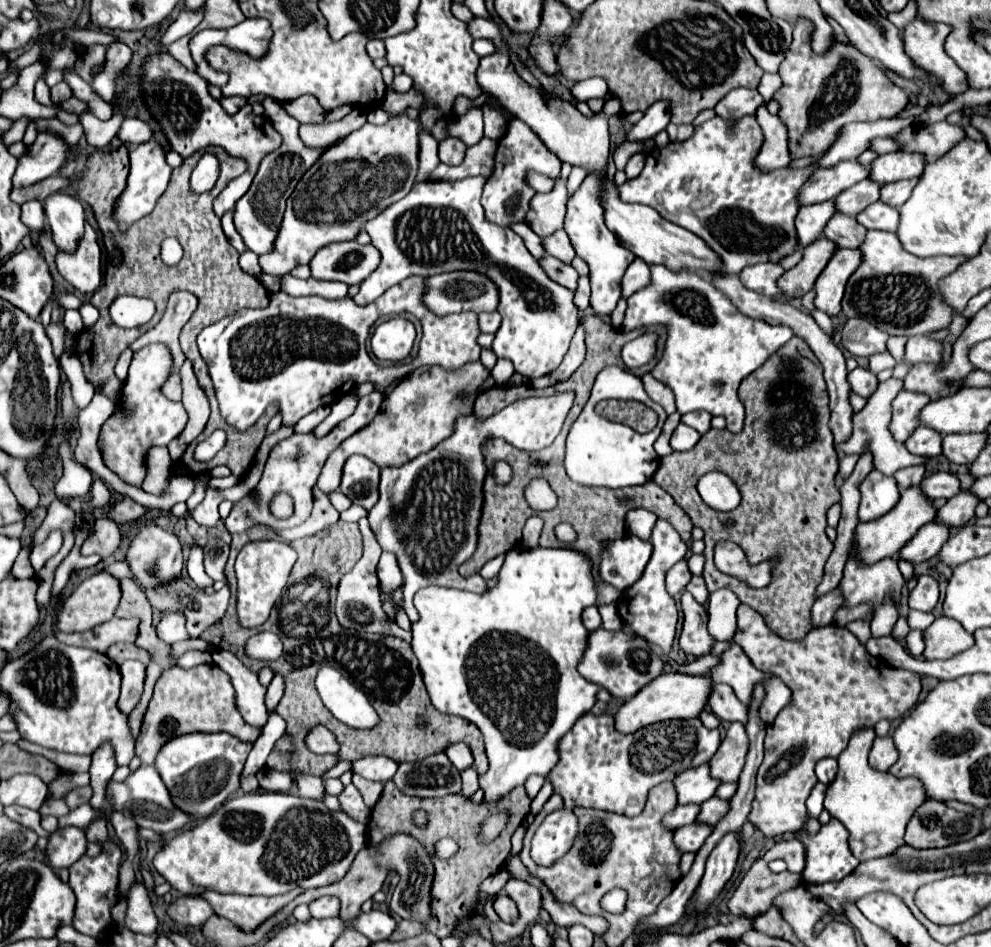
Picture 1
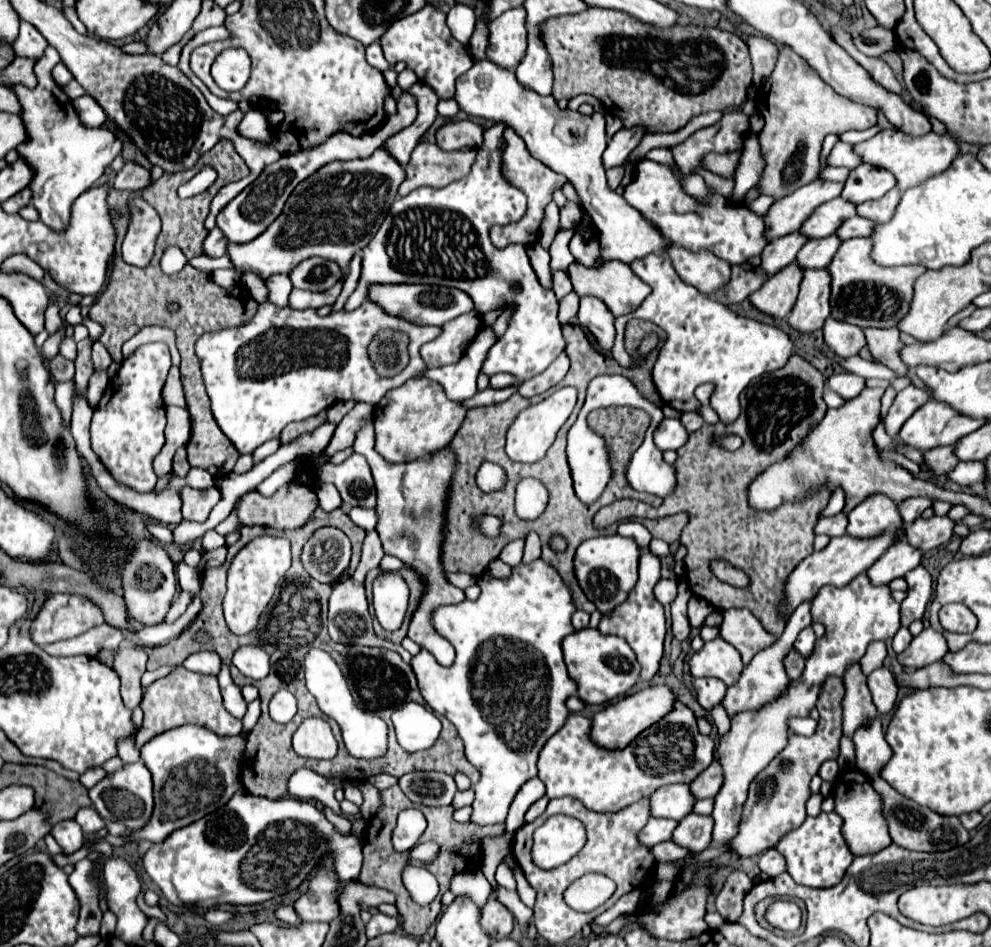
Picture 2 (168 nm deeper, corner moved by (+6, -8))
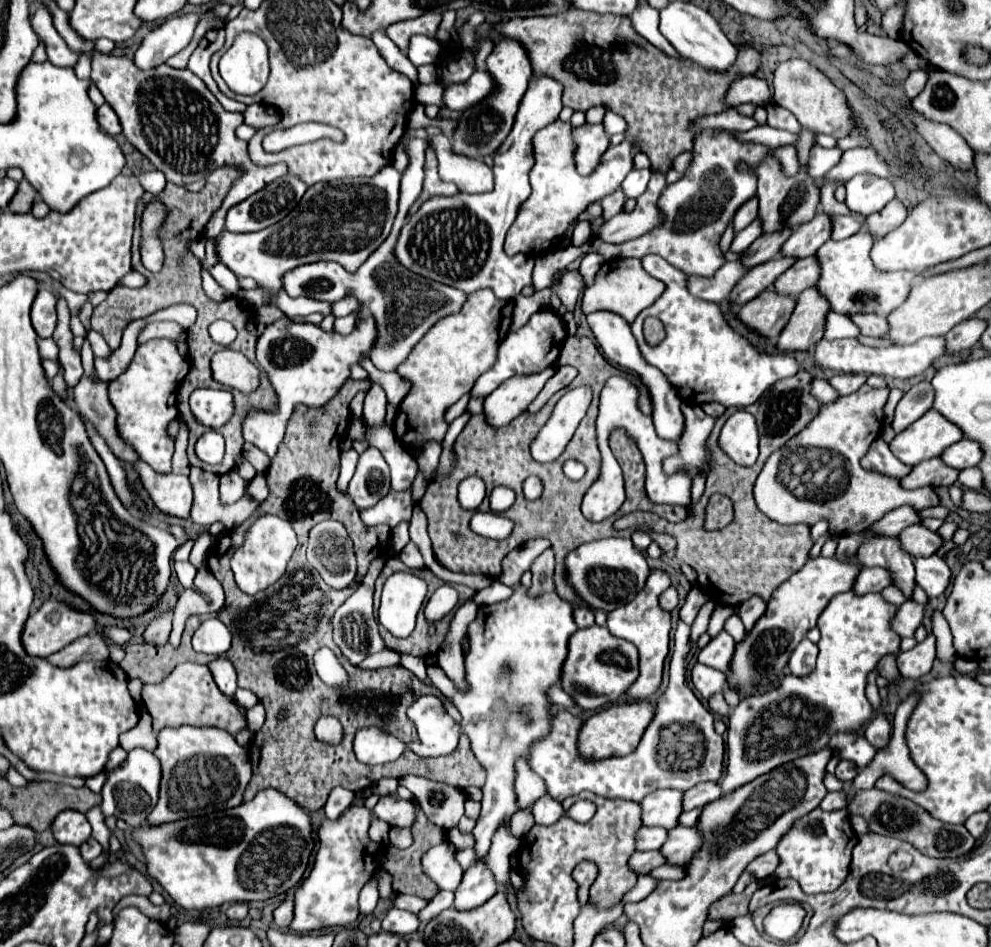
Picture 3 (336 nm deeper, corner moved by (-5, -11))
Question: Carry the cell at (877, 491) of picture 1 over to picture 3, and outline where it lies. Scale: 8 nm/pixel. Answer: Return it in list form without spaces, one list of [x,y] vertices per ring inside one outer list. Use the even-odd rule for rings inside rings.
[[[868,533],[858,549],[858,559],[864,567],[888,569],[894,575],[894,585],[910,599],[914,587],[914,563],[912,555],[902,549],[898,537]]]

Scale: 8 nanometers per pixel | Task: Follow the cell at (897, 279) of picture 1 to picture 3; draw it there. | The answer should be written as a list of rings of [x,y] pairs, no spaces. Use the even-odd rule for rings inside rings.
[[[844,215],[834,217],[832,239],[826,241],[818,249],[818,259],[820,259],[820,267],[822,267],[818,289],[822,291],[822,295],[828,297],[832,311],[842,313],[846,317],[852,317],[854,313],[876,313],[876,315],[888,317],[894,309],[898,309],[908,299],[912,281],[918,277],[918,273],[878,271],[868,255],[870,247],[872,247],[872,235],[868,231],[860,231],[860,233],[858,231],[860,231],[860,223],[856,219],[844,217]]]

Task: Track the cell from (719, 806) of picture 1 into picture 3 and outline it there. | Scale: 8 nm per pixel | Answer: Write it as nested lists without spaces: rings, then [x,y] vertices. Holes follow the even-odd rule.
[[[674,827],[670,829],[668,835],[668,843],[664,843],[664,847],[660,851],[664,851],[664,855],[668,855],[668,863],[690,863],[692,857],[700,851],[704,843],[704,835],[698,827]]]

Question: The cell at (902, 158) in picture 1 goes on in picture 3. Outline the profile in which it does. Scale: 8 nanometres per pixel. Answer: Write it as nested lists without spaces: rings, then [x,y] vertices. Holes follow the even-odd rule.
[[[856,175],[846,183],[846,205],[866,217],[884,209],[894,197],[894,185],[876,175]]]

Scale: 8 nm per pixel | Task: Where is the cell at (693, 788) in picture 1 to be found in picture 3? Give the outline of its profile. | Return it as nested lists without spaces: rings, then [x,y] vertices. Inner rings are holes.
[[[660,789],[652,795],[646,795],[642,805],[642,819],[646,827],[664,827],[672,829],[678,825],[678,819],[682,815],[682,791],[676,789]]]

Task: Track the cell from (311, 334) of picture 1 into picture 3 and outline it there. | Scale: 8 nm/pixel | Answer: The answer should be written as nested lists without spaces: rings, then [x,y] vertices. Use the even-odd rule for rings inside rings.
[[[372,315],[362,317],[350,335],[340,335],[338,331],[324,331],[312,323],[296,323],[288,317],[282,317],[266,325],[264,333],[256,343],[256,359],[262,371],[266,371],[278,405],[274,411],[250,411],[242,421],[244,441],[262,449],[268,457],[276,455],[278,445],[284,439],[286,425],[298,403],[306,407],[324,407],[328,405],[344,383],[350,379],[350,367],[360,365],[362,357],[370,357],[374,343],[378,341],[378,327]]]

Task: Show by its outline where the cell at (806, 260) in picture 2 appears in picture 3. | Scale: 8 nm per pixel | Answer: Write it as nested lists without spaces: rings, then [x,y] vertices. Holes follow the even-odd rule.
[[[812,255],[812,257],[798,259],[784,275],[780,275],[780,279],[776,279],[774,283],[774,289],[778,293],[796,297],[804,289],[816,285],[818,279],[820,279],[820,261],[816,255]]]

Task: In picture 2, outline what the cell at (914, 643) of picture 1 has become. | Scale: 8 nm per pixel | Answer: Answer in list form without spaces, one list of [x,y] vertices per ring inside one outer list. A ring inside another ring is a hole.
[[[899,628],[899,632],[893,636],[893,650],[899,654],[899,652],[903,652],[907,646],[909,646],[909,642],[913,640],[913,636],[911,636],[911,632],[907,630],[907,628]]]

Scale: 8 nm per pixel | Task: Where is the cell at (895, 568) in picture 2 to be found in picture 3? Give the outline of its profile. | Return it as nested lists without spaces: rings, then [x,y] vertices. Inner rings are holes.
[[[872,567],[872,569],[862,569],[856,583],[854,583],[854,591],[858,595],[864,593],[880,593],[882,589],[886,589],[888,585],[892,585],[892,575],[880,567]]]

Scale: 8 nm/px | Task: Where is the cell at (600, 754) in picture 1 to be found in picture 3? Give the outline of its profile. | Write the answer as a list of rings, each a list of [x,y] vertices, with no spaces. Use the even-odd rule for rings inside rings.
[[[678,623],[676,635],[674,635],[674,655],[670,661],[670,685],[666,693],[656,701],[656,719],[652,719],[650,727],[642,735],[640,745],[636,747],[634,753],[626,757],[608,757],[608,759],[584,759],[578,749],[578,733],[582,729],[582,719],[572,715],[570,711],[562,709],[558,715],[552,717],[552,733],[548,739],[542,739],[532,747],[532,759],[530,767],[536,771],[548,787],[548,795],[556,801],[564,801],[570,795],[578,795],[582,791],[592,791],[600,797],[606,799],[626,799],[626,801],[636,801],[640,803],[648,793],[658,791],[658,789],[680,789],[688,791],[694,785],[702,781],[718,781],[722,775],[722,761],[724,761],[724,741],[722,737],[714,731],[714,717],[704,705],[698,701],[698,697],[690,691],[686,685],[686,657],[690,653],[690,627],[686,623]]]

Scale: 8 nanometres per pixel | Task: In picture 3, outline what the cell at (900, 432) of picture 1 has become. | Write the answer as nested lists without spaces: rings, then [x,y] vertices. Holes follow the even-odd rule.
[[[922,381],[914,385],[910,391],[904,393],[900,403],[896,405],[892,429],[896,433],[902,433],[906,427],[910,427],[916,419],[920,419],[934,403],[934,389],[928,381]]]

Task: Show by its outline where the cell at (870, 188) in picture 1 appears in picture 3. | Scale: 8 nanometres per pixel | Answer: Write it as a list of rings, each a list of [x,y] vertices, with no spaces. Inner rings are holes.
[[[826,213],[816,215],[812,221],[802,223],[784,243],[780,255],[792,255],[796,259],[816,255],[816,251],[830,239],[832,233],[832,217]]]

